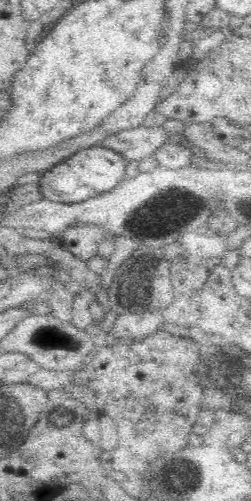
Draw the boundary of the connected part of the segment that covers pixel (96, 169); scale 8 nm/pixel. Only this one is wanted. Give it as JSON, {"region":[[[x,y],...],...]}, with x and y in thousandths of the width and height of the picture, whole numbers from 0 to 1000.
{"region":[[[398,285],[315,297],[287,313],[243,321],[139,355],[159,365],[175,395],[219,403],[287,405],[450,375],[514,347],[526,335],[530,331],[478,299]]]}

